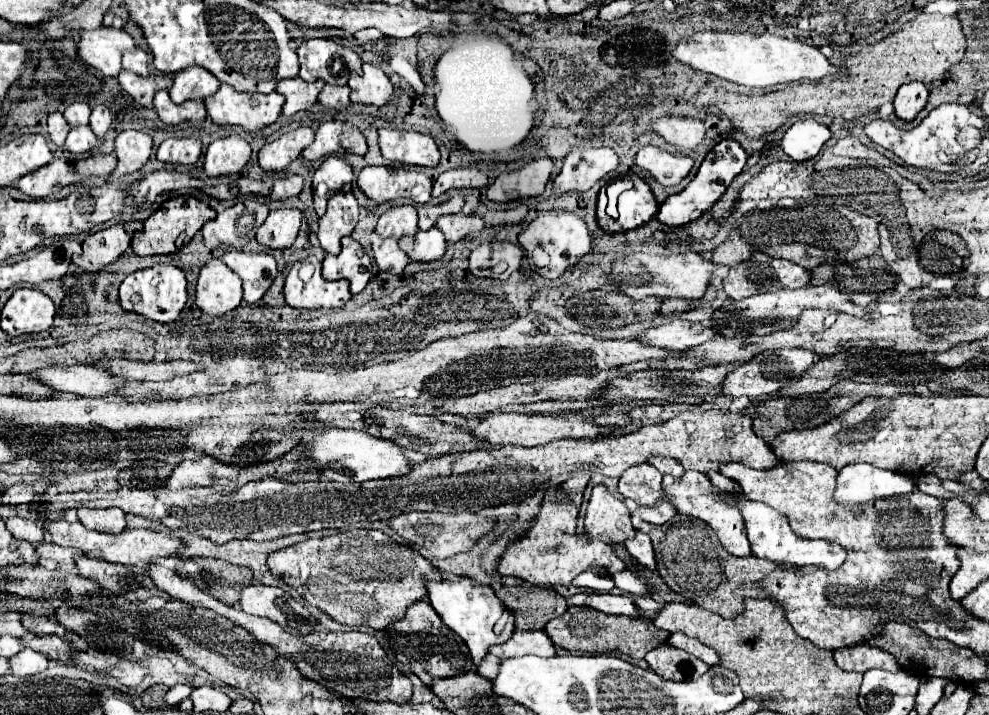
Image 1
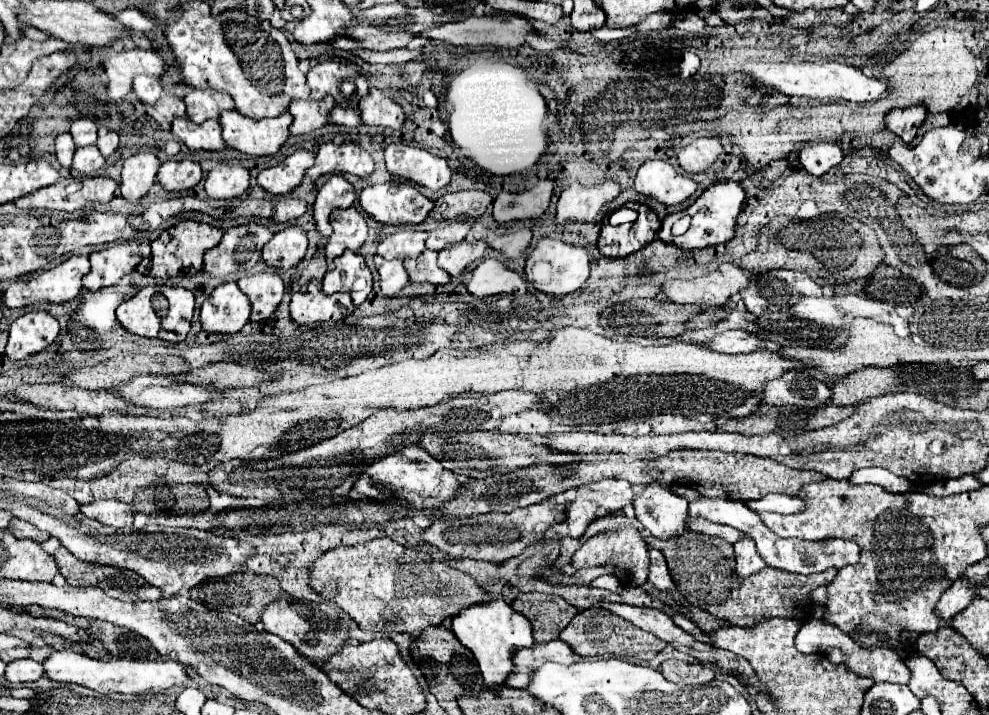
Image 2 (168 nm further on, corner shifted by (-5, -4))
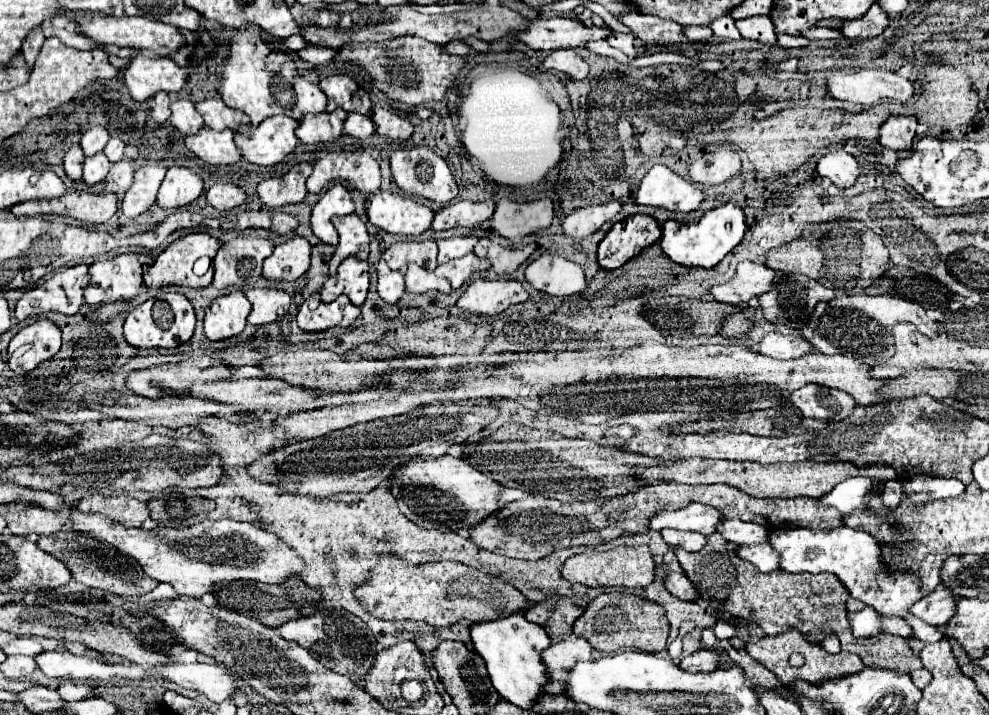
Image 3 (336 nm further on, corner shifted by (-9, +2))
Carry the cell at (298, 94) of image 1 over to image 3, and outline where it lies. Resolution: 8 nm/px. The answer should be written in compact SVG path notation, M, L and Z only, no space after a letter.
M334 110L334 112L326 112L326 114L306 114L300 120L296 136L304 144L334 140L342 134L344 118L346 118L344 110Z

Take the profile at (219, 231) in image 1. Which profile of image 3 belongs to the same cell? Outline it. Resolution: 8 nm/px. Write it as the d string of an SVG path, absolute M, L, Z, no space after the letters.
M244 232L224 242L214 258L212 286L254 286L262 274L262 262L272 254L272 250L274 244L254 232Z

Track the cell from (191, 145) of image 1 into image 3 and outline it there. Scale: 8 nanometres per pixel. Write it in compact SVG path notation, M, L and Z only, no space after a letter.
M170 166L158 190L158 204L164 208L188 206L202 194L202 188L204 182L192 168Z

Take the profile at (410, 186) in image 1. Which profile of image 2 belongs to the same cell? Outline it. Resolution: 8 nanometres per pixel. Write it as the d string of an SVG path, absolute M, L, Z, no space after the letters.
M384 182L362 190L360 208L382 224L422 224L434 202L424 198L414 184Z

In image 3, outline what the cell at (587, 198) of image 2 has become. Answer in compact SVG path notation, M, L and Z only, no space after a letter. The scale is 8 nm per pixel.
M608 200L604 204L588 204L584 208L576 208L562 220L564 234L582 240L596 232L606 220L610 220L616 212L620 212L622 204L618 200Z

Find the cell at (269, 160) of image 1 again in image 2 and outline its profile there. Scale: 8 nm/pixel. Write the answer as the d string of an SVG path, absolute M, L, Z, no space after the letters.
M298 150L284 158L276 168L266 168L258 174L256 184L268 194L286 196L290 194L304 178L306 170L314 164L314 154L308 150Z

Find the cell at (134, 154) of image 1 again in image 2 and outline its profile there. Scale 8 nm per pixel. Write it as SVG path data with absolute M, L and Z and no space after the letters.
M138 152L124 162L120 194L128 202L138 202L152 188L160 160L152 152Z

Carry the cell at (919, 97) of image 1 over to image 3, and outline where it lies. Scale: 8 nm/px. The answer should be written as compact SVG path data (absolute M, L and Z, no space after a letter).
M890 116L880 128L880 144L892 150L910 150L916 136L918 118L912 116Z

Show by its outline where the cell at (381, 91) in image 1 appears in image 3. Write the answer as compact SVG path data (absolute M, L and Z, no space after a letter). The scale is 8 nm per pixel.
M380 104L372 106L370 118L376 124L376 132L382 136L388 136L392 140L406 140L406 138L410 138L412 130L414 130L414 126L406 118L398 116L396 112L392 112L388 108L382 108Z

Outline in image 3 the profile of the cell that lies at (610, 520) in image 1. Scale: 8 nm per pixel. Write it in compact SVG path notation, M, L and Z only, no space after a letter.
M628 546L614 550L584 550L568 558L562 566L562 576L570 582L578 582L584 586L626 586L626 588L646 588L656 576L656 564L648 550L648 546Z

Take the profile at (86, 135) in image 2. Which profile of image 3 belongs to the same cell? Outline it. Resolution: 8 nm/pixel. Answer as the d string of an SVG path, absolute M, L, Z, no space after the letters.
M92 126L92 128L88 128L88 130L82 132L80 146L82 146L82 150L84 150L86 156L92 156L92 154L104 150L108 138L110 138L110 134L106 132L106 128L102 128L102 126Z

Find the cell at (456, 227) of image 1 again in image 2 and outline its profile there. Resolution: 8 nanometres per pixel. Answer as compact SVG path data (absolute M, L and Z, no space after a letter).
M460 242L460 244L454 244L454 246L448 246L444 248L440 254L438 254L438 264L442 270L446 270L452 278L458 278L472 262L476 262L478 258L484 256L486 252L486 244L480 242L480 244L470 244L470 242Z

